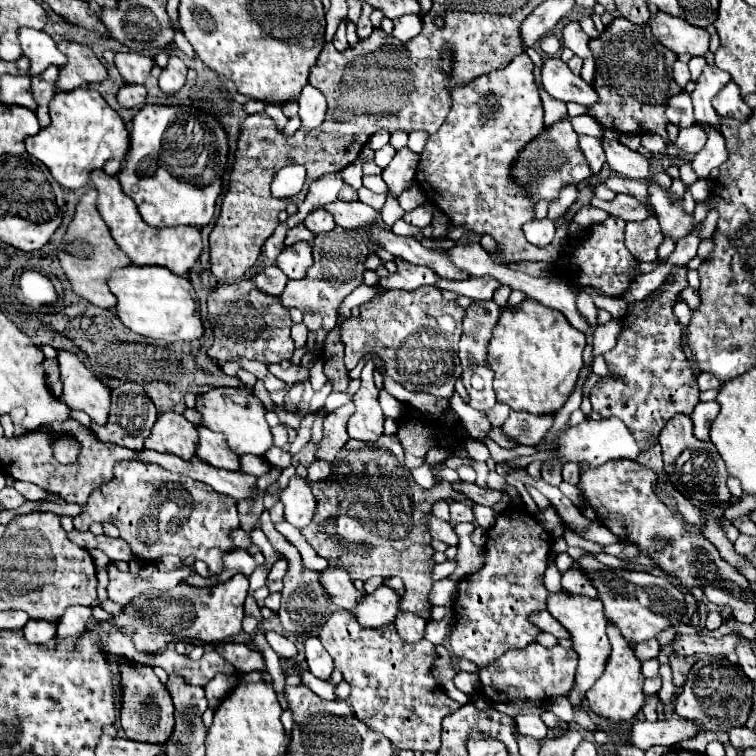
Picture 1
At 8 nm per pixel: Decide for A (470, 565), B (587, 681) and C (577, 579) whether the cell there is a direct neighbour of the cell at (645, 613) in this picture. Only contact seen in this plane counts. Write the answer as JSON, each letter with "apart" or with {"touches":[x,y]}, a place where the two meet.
{"A":"apart","B":{"touches":[603,608]},"C":{"touches":[587,577]}}

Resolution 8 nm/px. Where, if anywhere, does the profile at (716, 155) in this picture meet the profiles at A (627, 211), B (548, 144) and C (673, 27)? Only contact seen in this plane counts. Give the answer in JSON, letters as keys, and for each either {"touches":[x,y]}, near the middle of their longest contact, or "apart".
{"A":"apart","B":"apart","C":"apart"}

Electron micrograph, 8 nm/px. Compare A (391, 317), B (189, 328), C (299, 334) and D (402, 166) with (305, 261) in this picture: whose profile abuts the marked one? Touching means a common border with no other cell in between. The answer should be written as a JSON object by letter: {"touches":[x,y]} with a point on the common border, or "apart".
{"A":"apart","B":"apart","C":"apart","D":"apart"}

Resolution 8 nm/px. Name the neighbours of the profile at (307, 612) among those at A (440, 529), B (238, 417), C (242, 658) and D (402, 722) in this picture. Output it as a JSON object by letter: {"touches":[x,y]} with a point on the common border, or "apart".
{"A":"apart","B":"apart","C":"apart","D":{"touches":[321,624]}}

